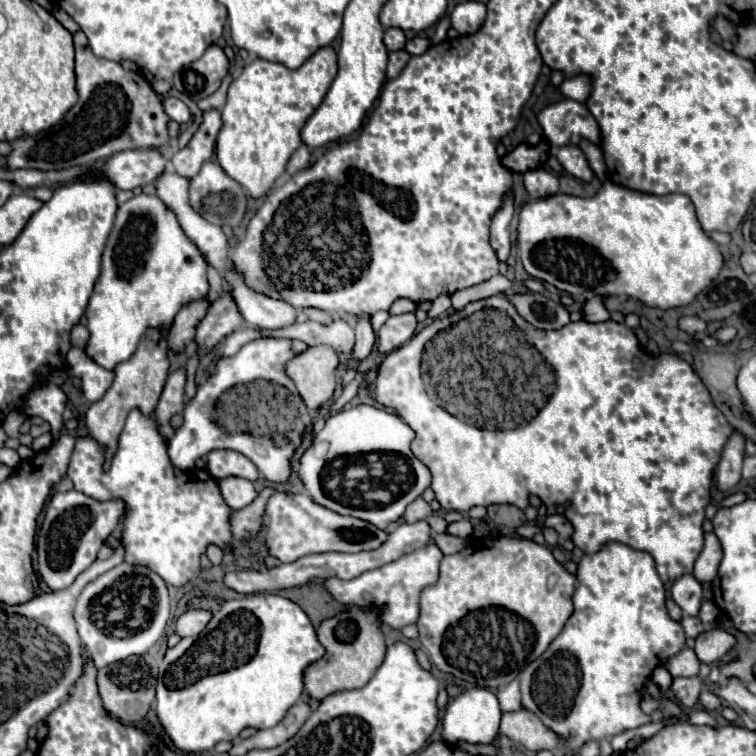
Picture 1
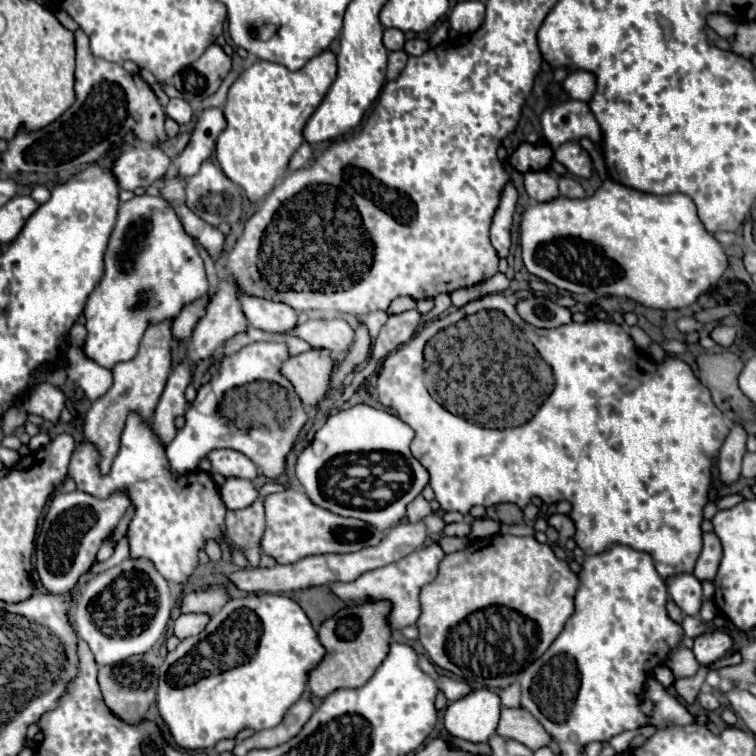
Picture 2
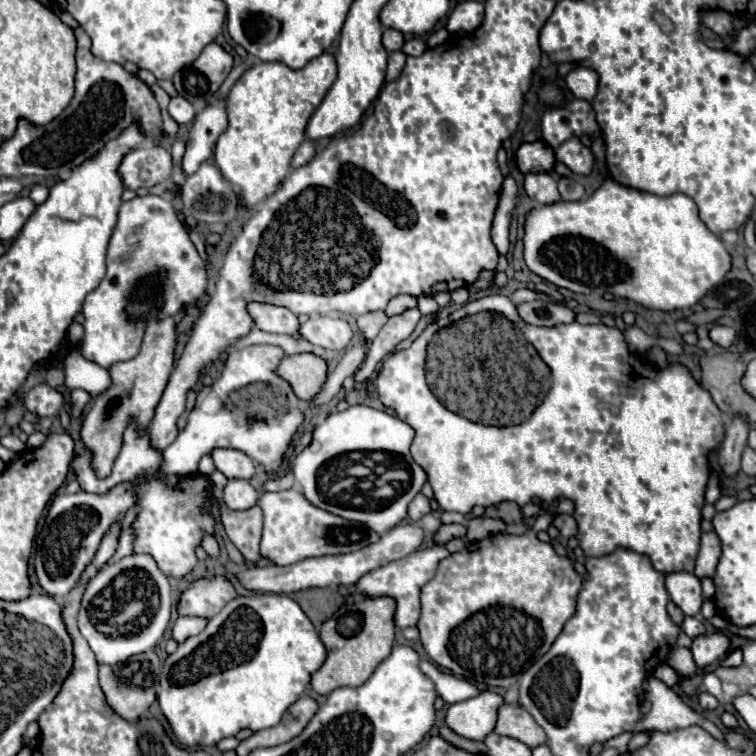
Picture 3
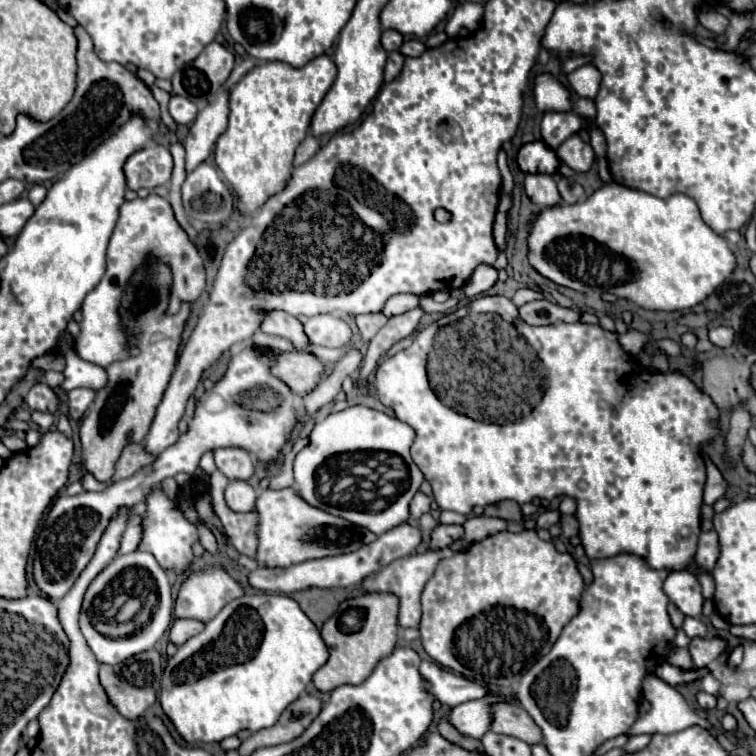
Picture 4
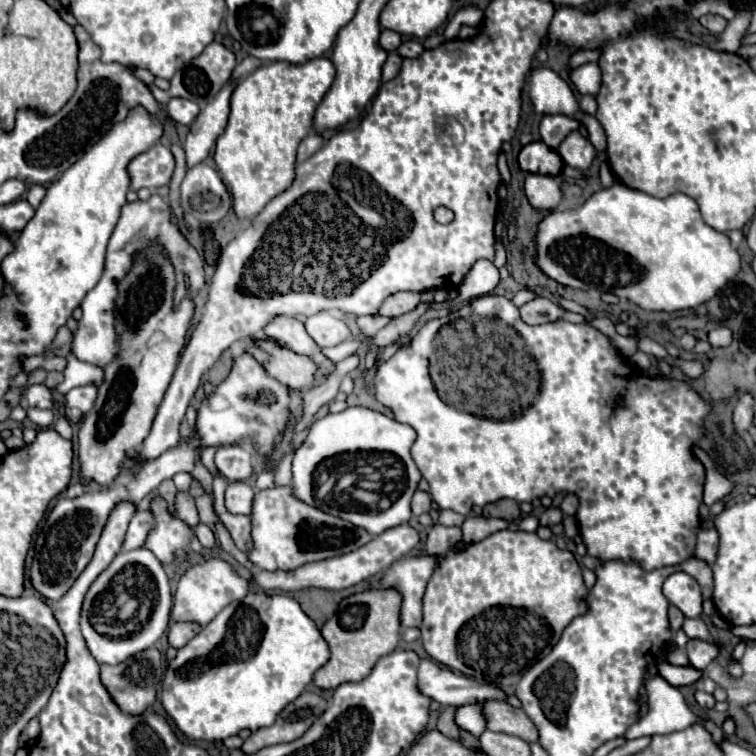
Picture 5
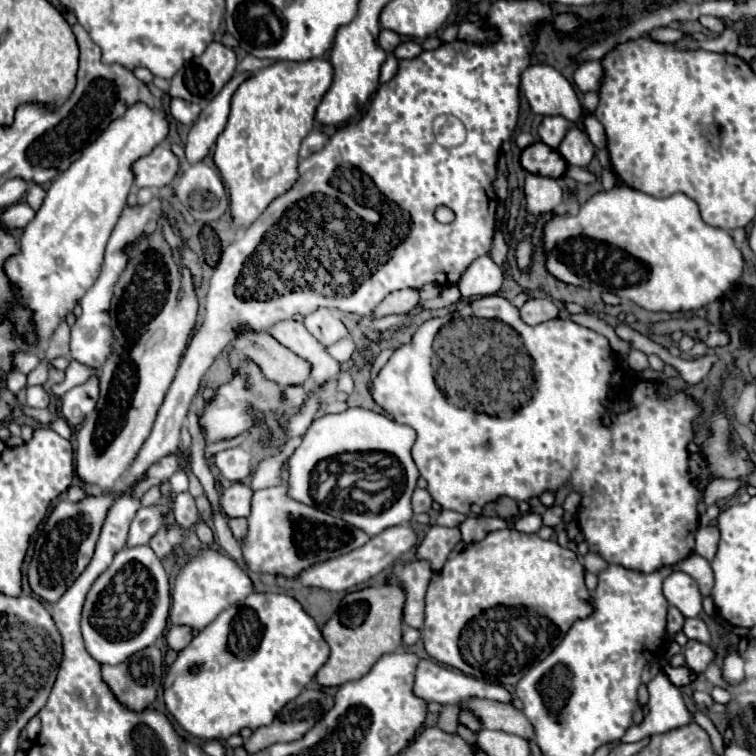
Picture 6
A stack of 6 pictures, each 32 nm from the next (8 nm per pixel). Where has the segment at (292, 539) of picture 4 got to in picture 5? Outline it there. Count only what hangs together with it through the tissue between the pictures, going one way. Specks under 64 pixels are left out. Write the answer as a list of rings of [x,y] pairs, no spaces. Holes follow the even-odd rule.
[[[288,486],[258,490],[252,502],[250,520],[252,520],[250,530],[252,546],[246,552],[246,556],[254,564],[254,568],[270,572],[274,570],[292,572],[308,562],[348,554],[372,540],[372,536],[366,530],[360,530],[350,522],[344,522],[342,518],[330,516],[322,510],[316,510],[314,506],[300,502],[298,498],[292,498]]]

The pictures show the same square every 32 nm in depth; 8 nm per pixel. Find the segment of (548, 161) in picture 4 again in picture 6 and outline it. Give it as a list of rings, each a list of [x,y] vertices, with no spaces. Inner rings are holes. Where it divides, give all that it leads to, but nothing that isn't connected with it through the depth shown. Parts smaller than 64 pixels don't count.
[[[536,142],[526,150],[522,150],[520,160],[524,170],[540,176],[550,176],[550,178],[560,178],[568,166],[566,160],[550,146],[544,146],[544,142]]]

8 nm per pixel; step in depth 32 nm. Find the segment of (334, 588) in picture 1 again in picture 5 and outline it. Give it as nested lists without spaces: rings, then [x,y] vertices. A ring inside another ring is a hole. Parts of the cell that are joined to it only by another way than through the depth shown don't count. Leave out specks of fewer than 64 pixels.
[[[412,556],[396,560],[382,576],[380,588],[392,586],[400,590],[402,594],[402,614],[400,622],[402,626],[414,626],[420,628],[422,624],[422,596],[426,590],[426,584],[436,568],[436,562],[432,558],[424,556]]]

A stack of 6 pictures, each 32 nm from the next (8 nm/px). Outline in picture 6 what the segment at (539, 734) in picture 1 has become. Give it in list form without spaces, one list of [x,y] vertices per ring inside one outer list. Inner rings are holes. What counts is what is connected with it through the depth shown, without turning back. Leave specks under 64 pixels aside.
[[[466,698],[464,702],[460,702],[460,710],[470,710],[480,720],[482,728],[504,730],[504,732],[522,736],[526,740],[534,738],[532,724],[512,704],[502,704],[502,702],[484,700],[484,698]]]

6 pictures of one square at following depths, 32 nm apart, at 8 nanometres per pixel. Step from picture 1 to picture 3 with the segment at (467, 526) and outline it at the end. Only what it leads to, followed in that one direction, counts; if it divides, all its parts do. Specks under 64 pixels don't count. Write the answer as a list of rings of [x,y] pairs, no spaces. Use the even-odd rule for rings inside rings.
[[[442,524],[438,532],[434,534],[434,542],[438,546],[444,546],[452,538],[462,538],[466,536],[466,526],[464,524]]]

